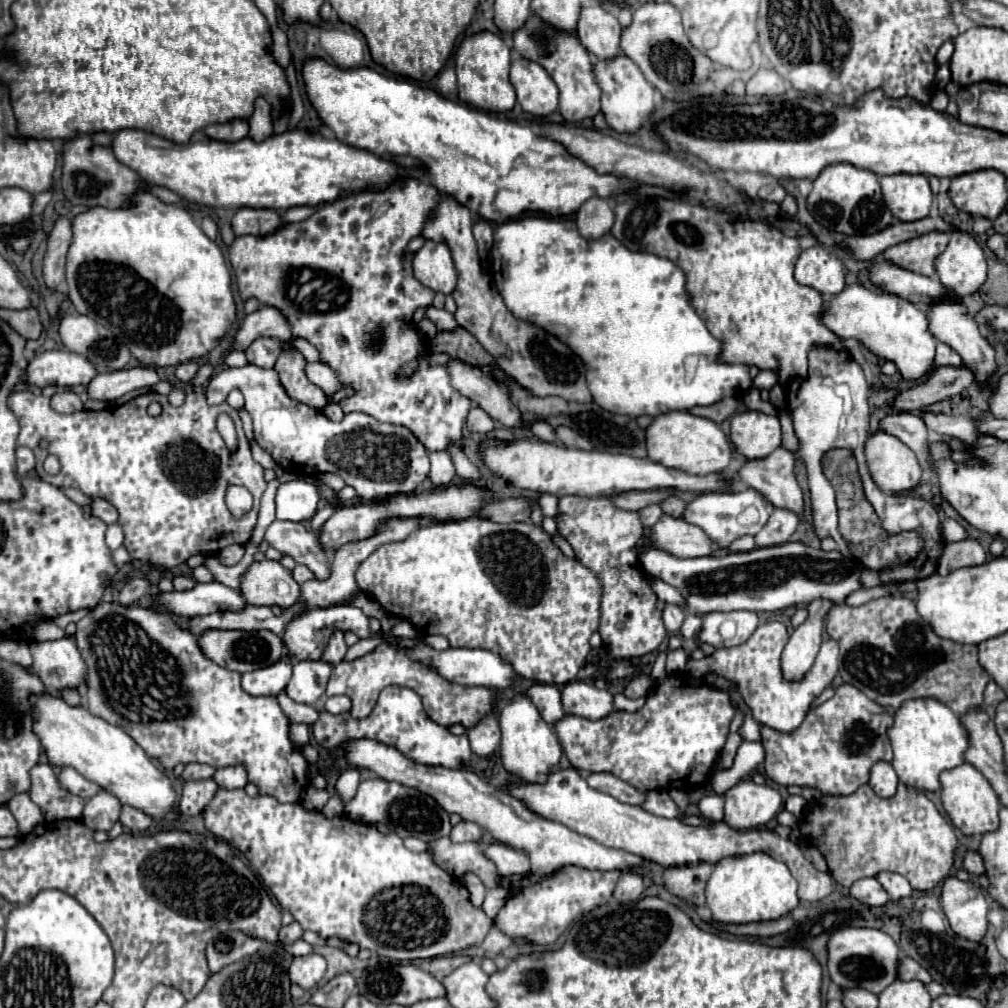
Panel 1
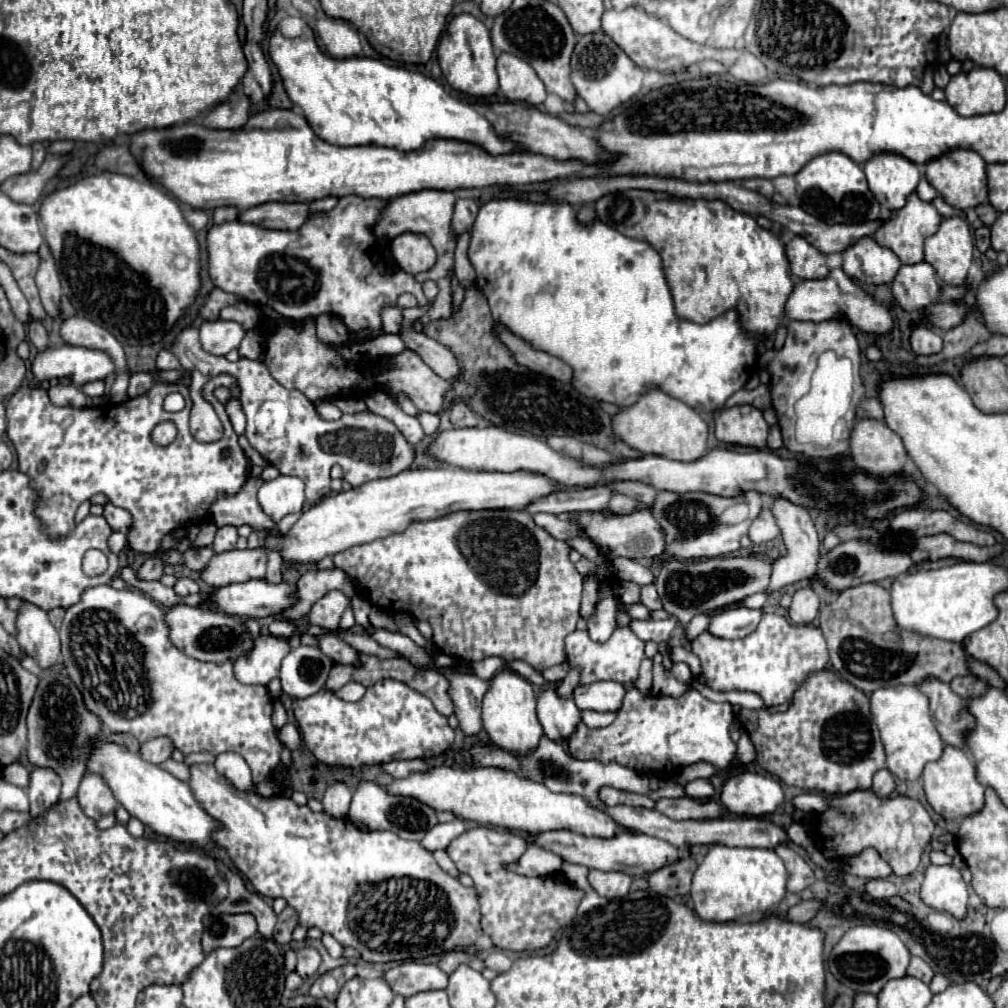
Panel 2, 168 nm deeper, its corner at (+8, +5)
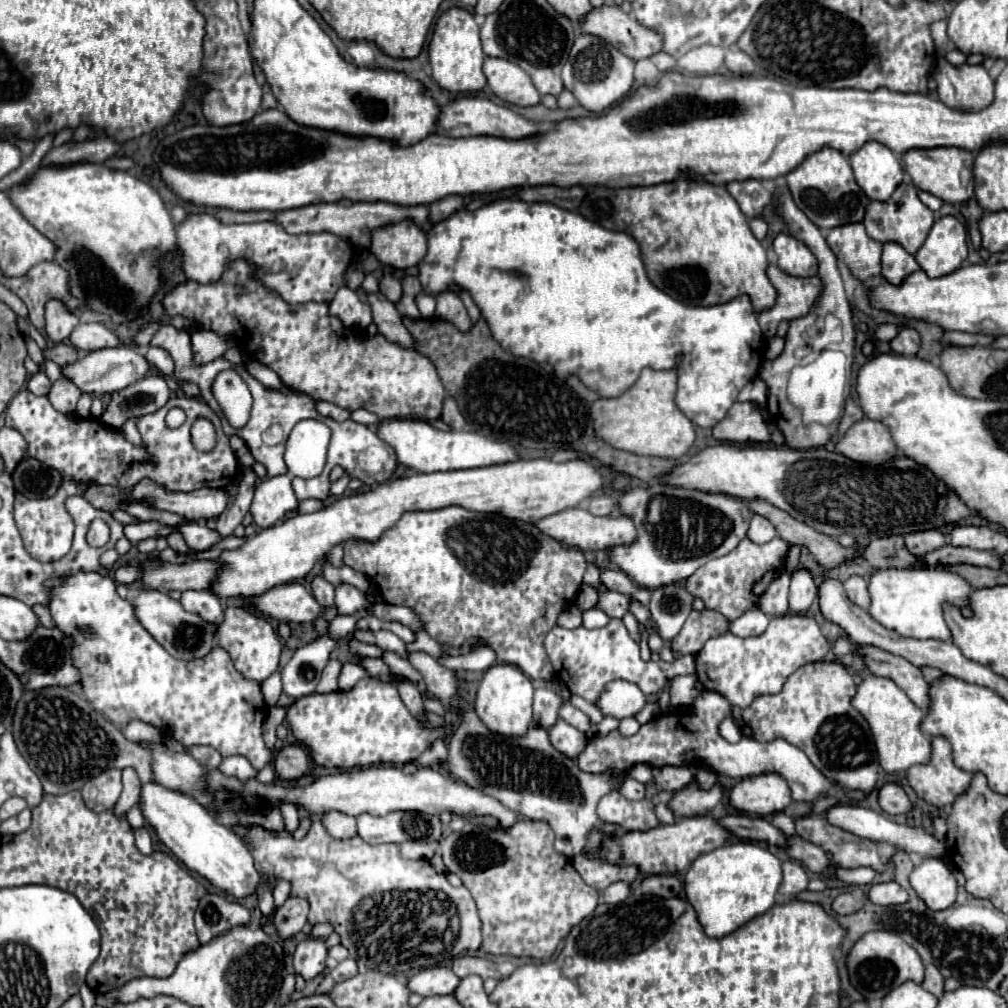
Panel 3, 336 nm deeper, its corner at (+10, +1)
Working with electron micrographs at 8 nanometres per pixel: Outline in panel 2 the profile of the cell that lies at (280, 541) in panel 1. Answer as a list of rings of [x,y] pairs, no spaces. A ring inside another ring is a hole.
[[[249,477],[249,481],[243,485],[243,489],[235,495],[227,495],[227,493],[219,493],[213,501],[213,505],[209,505],[211,511],[211,519],[215,521],[215,525],[251,525],[253,529],[261,529],[261,531],[273,531],[275,523],[261,511],[259,503],[257,503],[257,487],[261,487],[261,479],[253,479]]]

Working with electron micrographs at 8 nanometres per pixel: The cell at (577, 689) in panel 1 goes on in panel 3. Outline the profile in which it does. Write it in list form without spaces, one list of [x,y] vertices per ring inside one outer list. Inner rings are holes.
[[[611,681],[601,691],[595,705],[601,709],[603,715],[625,719],[631,715],[637,715],[645,705],[645,695],[637,685],[631,685],[627,681]]]

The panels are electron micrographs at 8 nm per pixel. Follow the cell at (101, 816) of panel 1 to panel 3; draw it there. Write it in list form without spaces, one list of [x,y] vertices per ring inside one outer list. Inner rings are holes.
[[[119,769],[103,771],[99,777],[93,777],[83,785],[81,795],[87,809],[95,813],[113,809],[121,795],[121,771]]]

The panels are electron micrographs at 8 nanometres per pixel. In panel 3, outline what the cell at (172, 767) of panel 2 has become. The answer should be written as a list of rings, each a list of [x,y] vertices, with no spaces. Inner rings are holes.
[[[43,687],[25,691],[13,717],[13,737],[19,753],[41,779],[45,793],[63,795],[81,789],[91,777],[115,767],[133,767],[141,783],[153,779],[153,757],[141,745],[123,737],[123,733],[95,711],[83,697],[81,689],[69,687]]]

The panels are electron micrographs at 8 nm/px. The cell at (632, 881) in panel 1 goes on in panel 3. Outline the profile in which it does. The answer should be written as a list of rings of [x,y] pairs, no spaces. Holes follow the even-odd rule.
[[[615,881],[607,889],[599,891],[599,903],[617,905],[629,897],[629,885],[625,881]]]

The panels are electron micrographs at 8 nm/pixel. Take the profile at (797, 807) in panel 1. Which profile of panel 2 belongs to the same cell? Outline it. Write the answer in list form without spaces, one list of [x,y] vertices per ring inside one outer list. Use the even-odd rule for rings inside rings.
[[[803,793],[793,799],[793,805],[795,809],[801,809],[805,813],[823,813],[825,809],[829,809],[831,803],[819,793]]]

